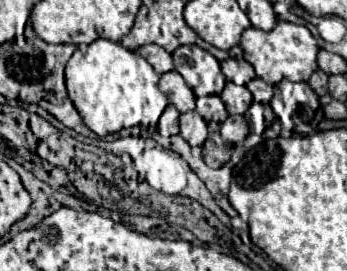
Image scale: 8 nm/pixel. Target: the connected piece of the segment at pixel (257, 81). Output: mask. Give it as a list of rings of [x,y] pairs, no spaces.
[[[253,78],[249,84],[247,84],[249,92],[253,94],[253,102],[261,102],[261,104],[267,104],[273,96],[273,86],[269,86],[267,82],[263,82],[261,78]]]

